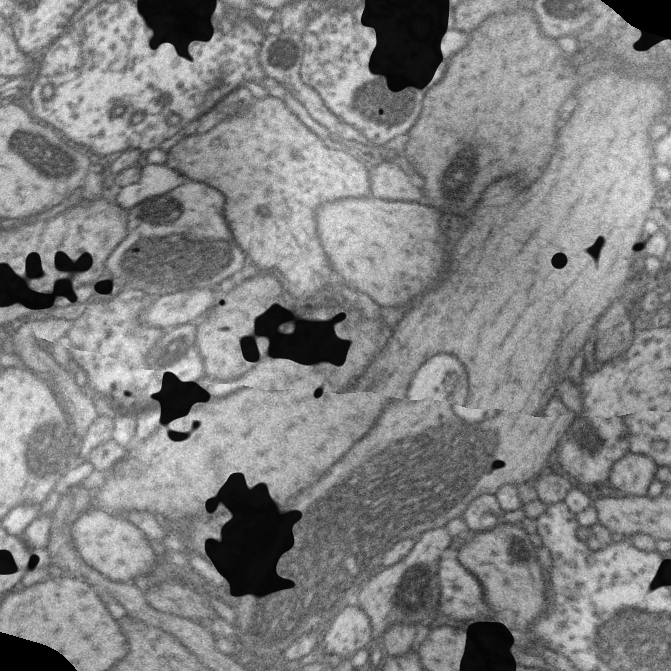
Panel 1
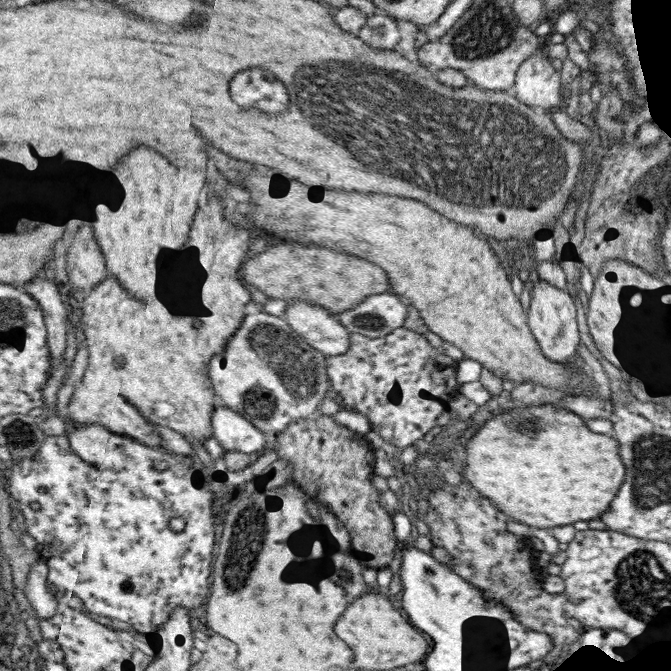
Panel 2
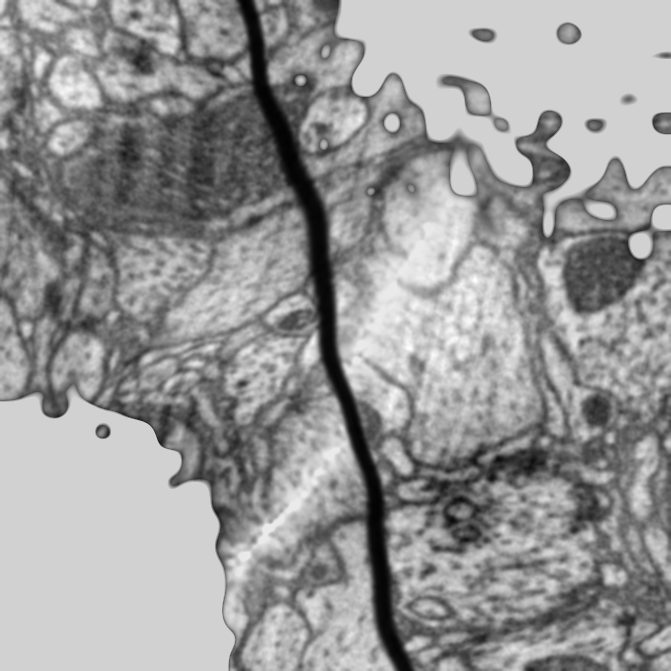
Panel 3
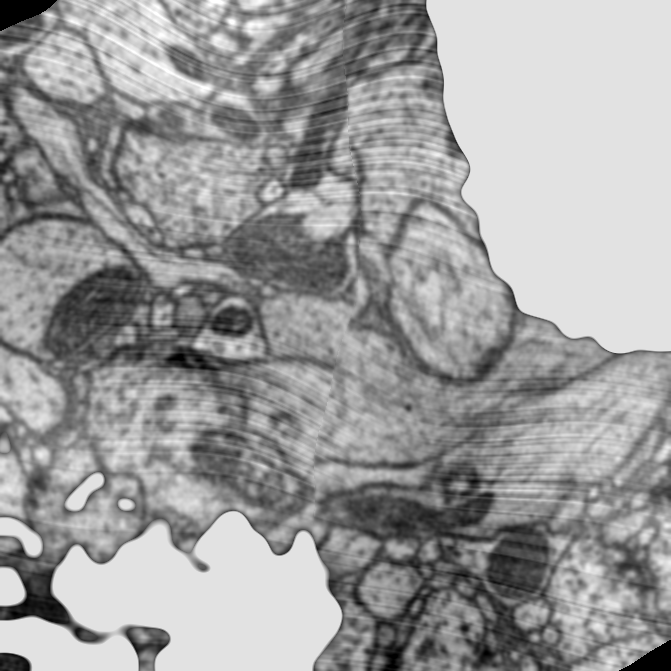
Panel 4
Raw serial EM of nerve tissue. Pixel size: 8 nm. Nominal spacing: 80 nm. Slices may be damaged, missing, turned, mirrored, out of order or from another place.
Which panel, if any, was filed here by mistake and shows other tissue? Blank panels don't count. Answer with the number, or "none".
none

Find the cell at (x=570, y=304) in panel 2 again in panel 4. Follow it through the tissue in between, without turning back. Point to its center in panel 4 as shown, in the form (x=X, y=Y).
(x=36, y=398)

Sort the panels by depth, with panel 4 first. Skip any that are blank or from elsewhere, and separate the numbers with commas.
4, 3, 1, 2

